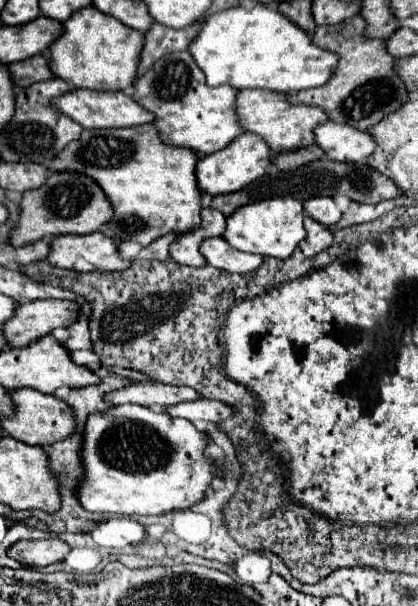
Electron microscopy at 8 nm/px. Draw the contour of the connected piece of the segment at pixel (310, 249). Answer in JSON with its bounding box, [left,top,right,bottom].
[300,216,332,258]

